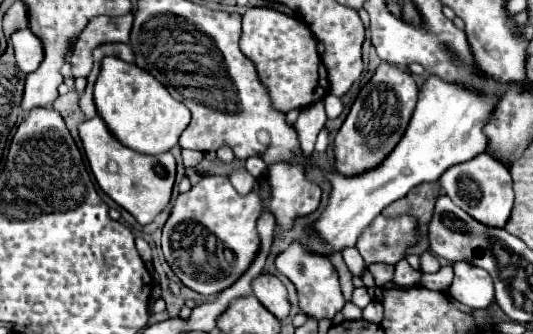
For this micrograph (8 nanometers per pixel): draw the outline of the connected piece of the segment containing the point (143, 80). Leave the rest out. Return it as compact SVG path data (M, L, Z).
M117 57L103 59L101 73L95 83L95 107L107 129L123 145L149 155L167 153L171 147L175 147L179 135L191 121L189 109L175 101L151 73Z

